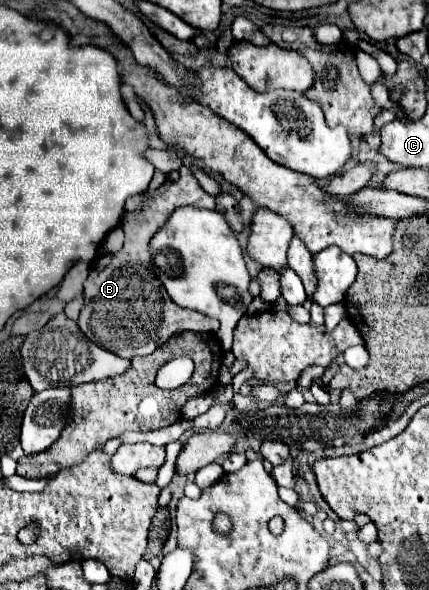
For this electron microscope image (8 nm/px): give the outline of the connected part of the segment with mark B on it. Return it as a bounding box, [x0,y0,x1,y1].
[78,167,218,359]

